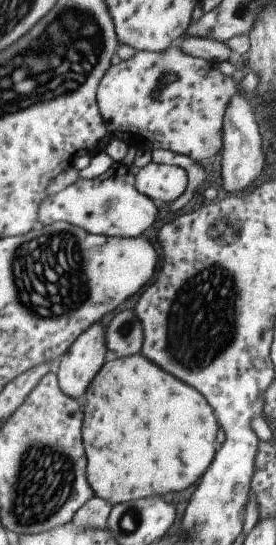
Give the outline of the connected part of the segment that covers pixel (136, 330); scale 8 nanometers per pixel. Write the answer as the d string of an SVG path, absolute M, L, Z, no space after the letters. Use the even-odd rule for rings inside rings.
M133 309L119 312L105 329L109 357L115 359L141 353L143 338L143 326Z

